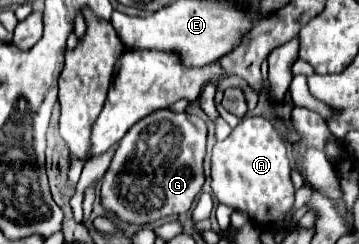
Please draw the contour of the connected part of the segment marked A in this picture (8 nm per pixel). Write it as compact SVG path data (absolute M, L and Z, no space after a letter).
M245 116L223 142L215 144L213 160L211 160L211 178L213 178L211 188L215 198L231 208L247 210L257 226L267 226L277 220L283 220L285 212L291 210L293 206L295 188L291 182L291 156L287 156L287 148L283 140L277 136L271 122L263 116Z

